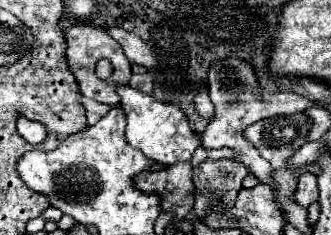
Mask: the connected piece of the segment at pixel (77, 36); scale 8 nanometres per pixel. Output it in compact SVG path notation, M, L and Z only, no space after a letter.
M71 25L65 31L65 39L67 39L67 65L71 67L71 73L75 75L81 93L87 95L89 99L95 99L99 103L107 103L107 105L117 105L119 103L119 95L115 93L115 87L109 87L109 83L103 83L101 79L97 79L95 75L95 63L105 57L113 63L113 75L111 81L117 83L129 83L131 79L131 63L129 59L123 55L123 49L119 47L119 43L115 39L111 39L111 35L107 35L105 29L97 27L97 25Z

